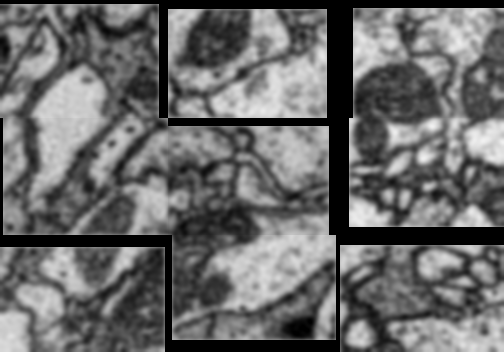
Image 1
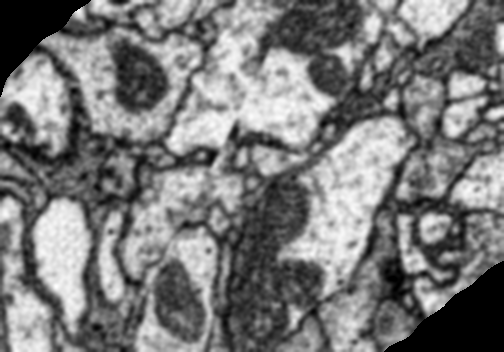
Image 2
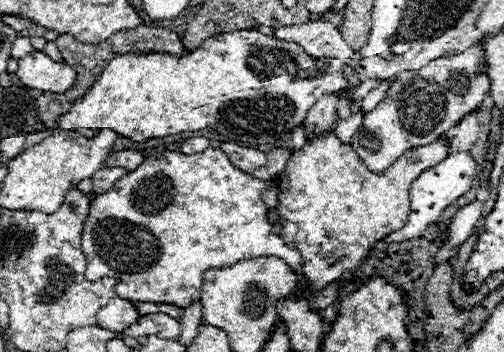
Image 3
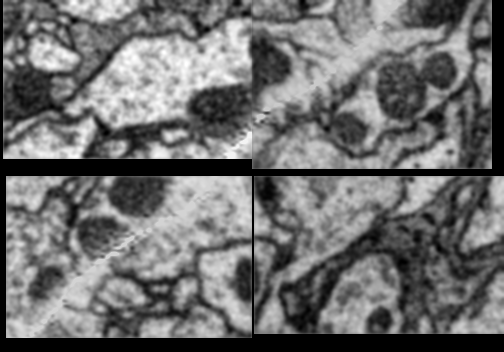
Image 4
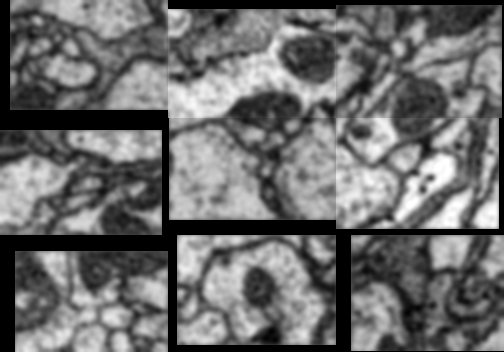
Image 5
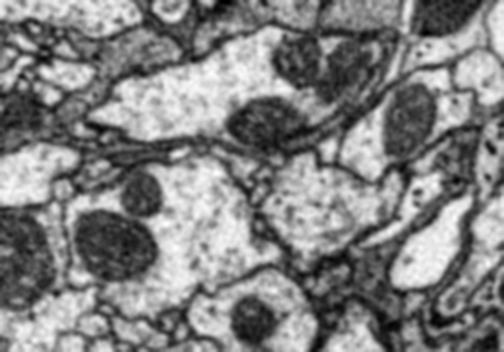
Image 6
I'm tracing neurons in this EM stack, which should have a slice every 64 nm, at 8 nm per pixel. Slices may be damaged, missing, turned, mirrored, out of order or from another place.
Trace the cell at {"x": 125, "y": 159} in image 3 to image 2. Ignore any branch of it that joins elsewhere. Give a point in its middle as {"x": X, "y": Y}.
{"x": 383, "y": 58}

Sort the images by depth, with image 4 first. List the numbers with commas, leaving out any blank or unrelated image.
4, 3, 5, 6, 2, 1

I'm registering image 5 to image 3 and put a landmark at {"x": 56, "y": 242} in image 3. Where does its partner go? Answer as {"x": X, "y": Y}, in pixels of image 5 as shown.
{"x": 44, "y": 265}

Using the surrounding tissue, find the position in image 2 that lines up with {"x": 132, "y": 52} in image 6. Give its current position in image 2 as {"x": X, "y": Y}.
{"x": 433, "y": 174}

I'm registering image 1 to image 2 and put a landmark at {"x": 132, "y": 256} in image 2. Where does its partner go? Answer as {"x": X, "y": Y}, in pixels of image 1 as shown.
{"x": 125, "y": 163}

